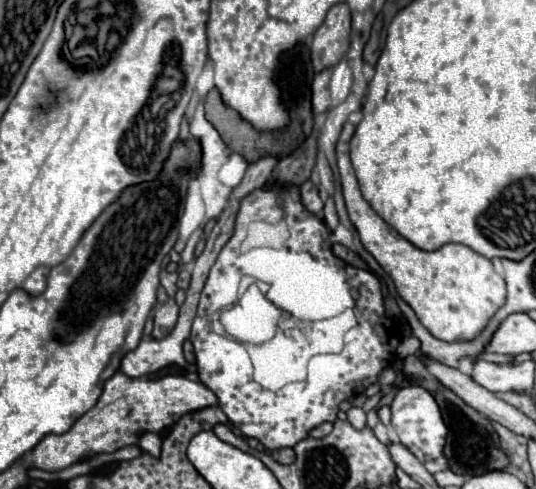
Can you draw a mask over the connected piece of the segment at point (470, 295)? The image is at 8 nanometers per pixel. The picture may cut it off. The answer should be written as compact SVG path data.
M348 121L338 139L336 157L342 181L342 193L348 217L354 223L362 245L392 277L398 295L414 309L420 323L442 341L468 341L474 339L488 323L488 319L506 301L506 283L494 271L492 261L478 255L466 245L442 245L436 251L422 251L396 233L362 197L356 173L350 163L350 139L354 125Z

